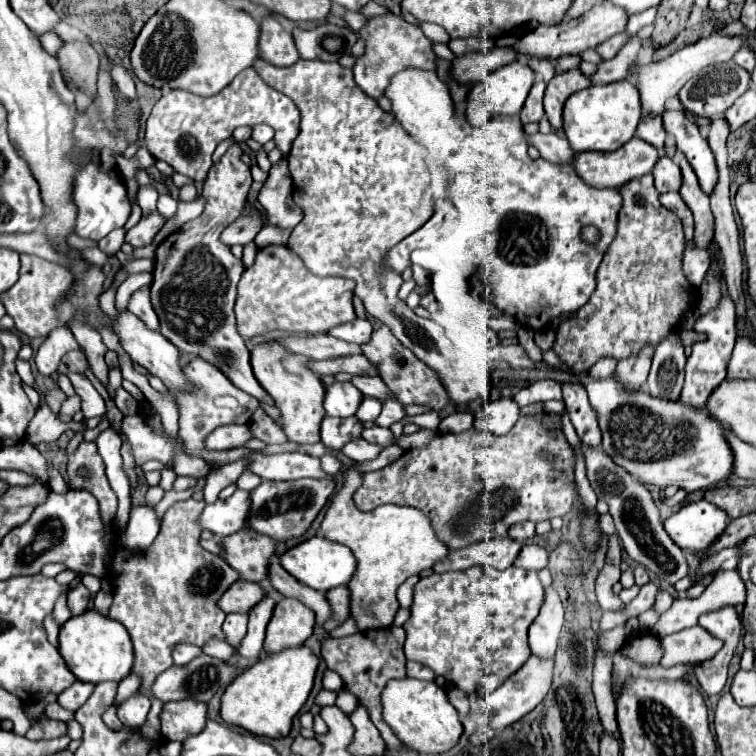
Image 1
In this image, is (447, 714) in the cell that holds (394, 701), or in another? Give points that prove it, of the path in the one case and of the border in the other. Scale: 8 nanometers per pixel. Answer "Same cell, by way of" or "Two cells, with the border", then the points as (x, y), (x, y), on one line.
Same cell, by way of (420, 712)

